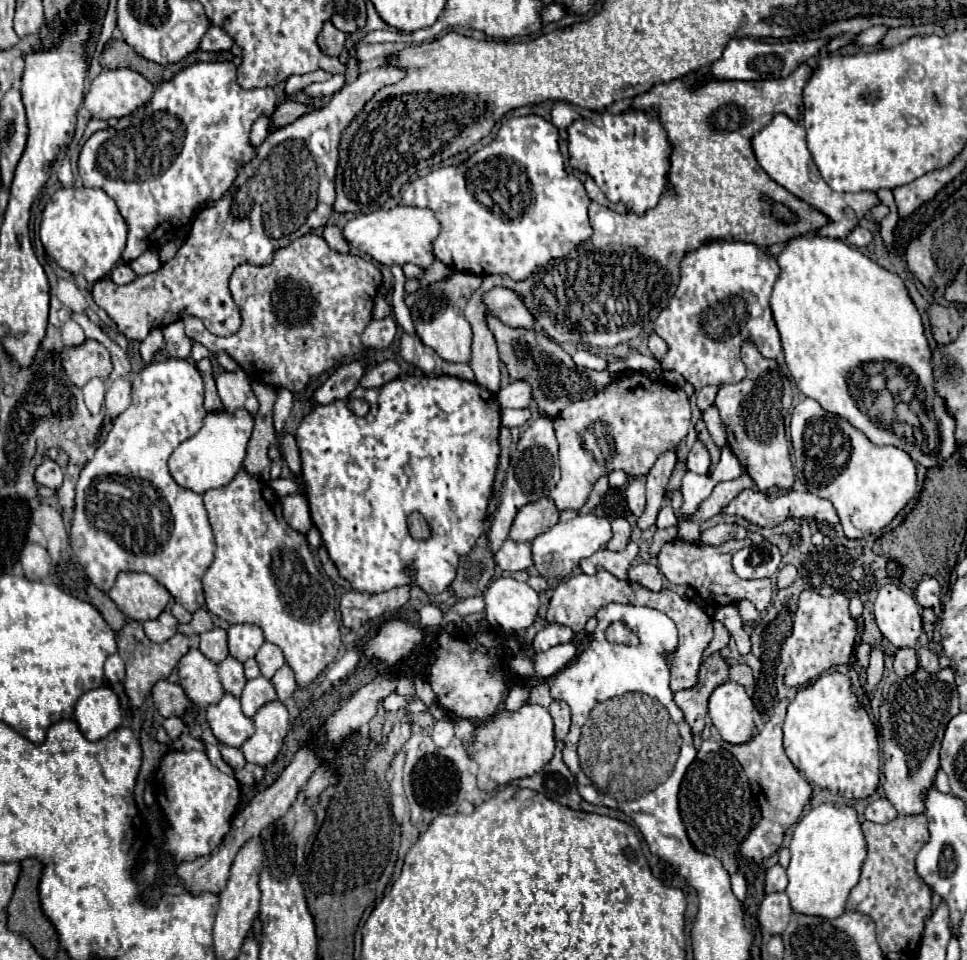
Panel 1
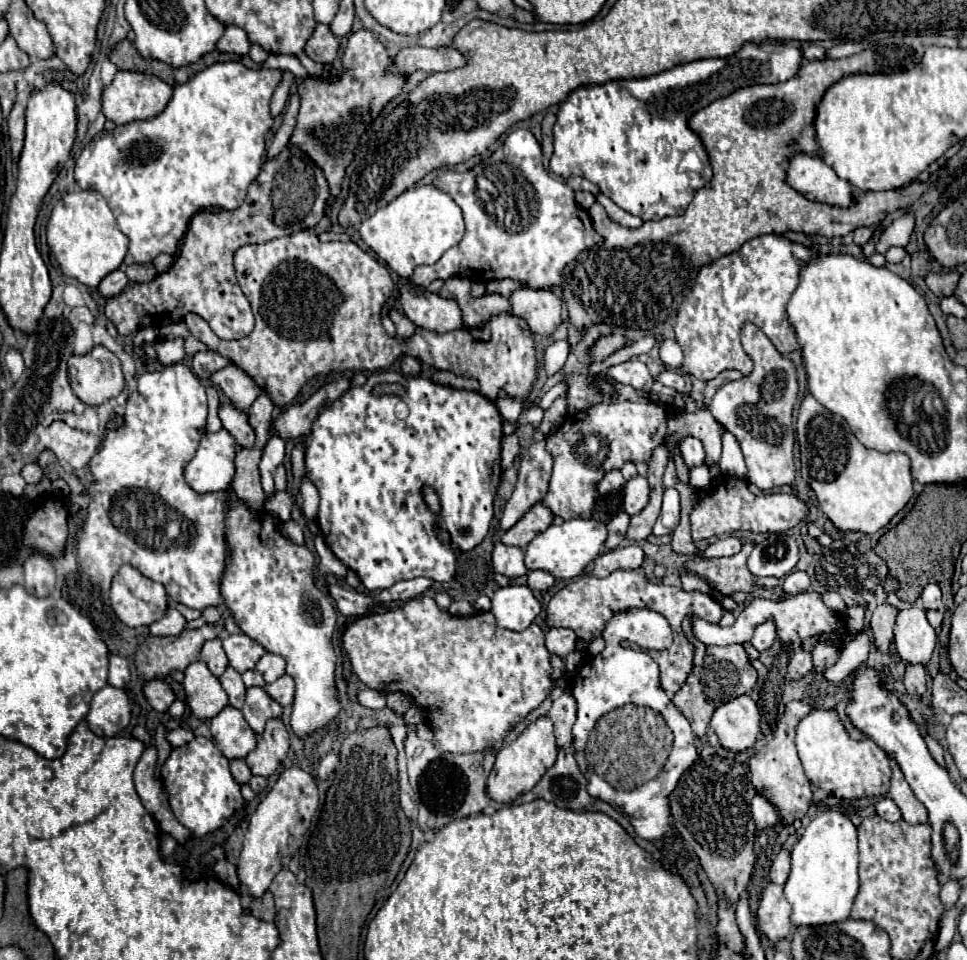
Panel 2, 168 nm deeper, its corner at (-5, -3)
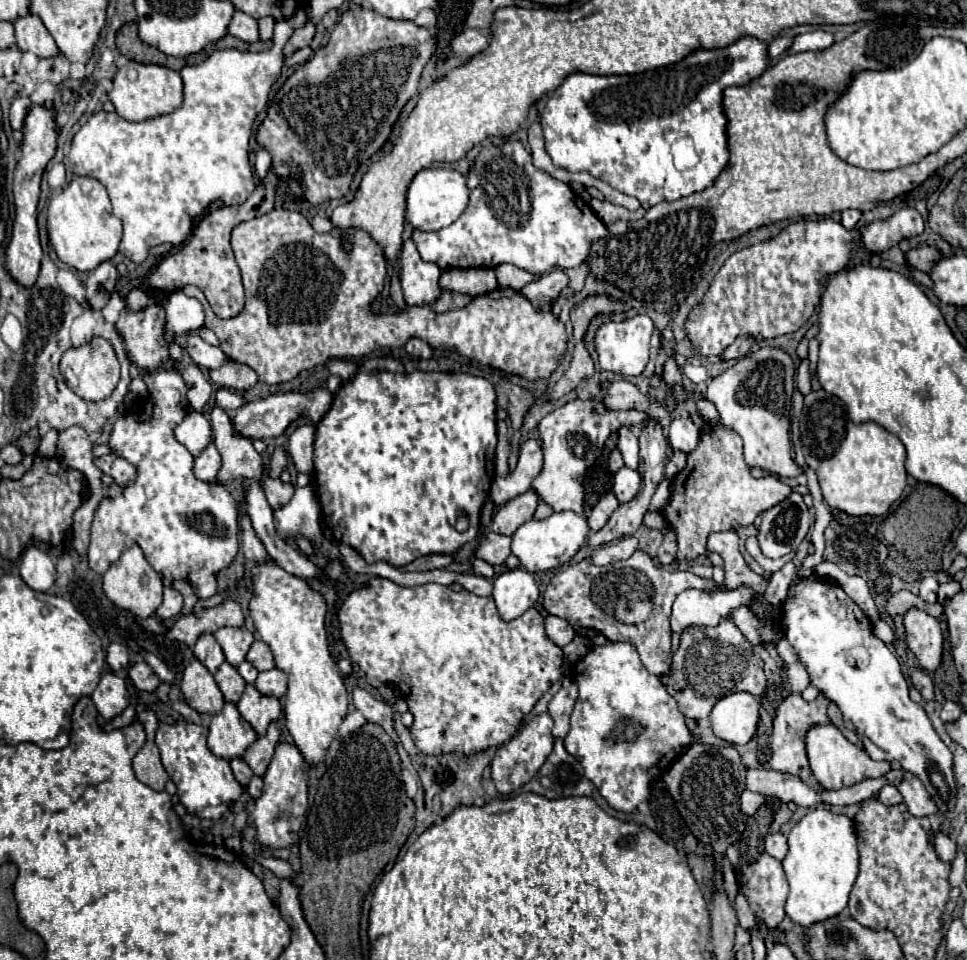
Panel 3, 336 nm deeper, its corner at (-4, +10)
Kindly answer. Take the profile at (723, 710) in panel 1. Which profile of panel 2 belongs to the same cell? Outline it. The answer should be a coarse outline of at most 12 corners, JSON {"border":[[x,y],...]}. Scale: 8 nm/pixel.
{"border":[[749,695],[717,707],[711,727],[729,751],[747,751],[761,713]]}

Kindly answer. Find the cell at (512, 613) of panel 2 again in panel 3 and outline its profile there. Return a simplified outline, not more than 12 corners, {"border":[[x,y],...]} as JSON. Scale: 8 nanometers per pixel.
{"border":[[516,568],[494,580],[504,620],[532,608],[540,592],[530,572]]}

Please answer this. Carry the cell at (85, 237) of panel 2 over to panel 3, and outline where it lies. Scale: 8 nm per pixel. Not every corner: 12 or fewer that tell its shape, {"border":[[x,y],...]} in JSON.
{"border":[[76,176],[48,206],[58,258],[90,272],[122,222],[106,188]]}

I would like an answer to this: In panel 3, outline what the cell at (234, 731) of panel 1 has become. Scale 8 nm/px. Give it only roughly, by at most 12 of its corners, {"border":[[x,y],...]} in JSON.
{"border":[[226,702],[210,720],[208,748],[242,758],[254,728]]}

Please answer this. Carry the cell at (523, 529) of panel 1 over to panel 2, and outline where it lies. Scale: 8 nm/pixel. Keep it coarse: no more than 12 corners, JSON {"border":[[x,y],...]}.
{"border":[[535,503],[501,543],[525,547],[553,521],[553,513]]}

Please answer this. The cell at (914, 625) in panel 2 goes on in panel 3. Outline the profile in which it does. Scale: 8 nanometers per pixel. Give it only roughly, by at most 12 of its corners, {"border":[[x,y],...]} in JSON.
{"border":[[924,610],[904,614],[906,644],[934,672],[944,644],[938,620]]}

